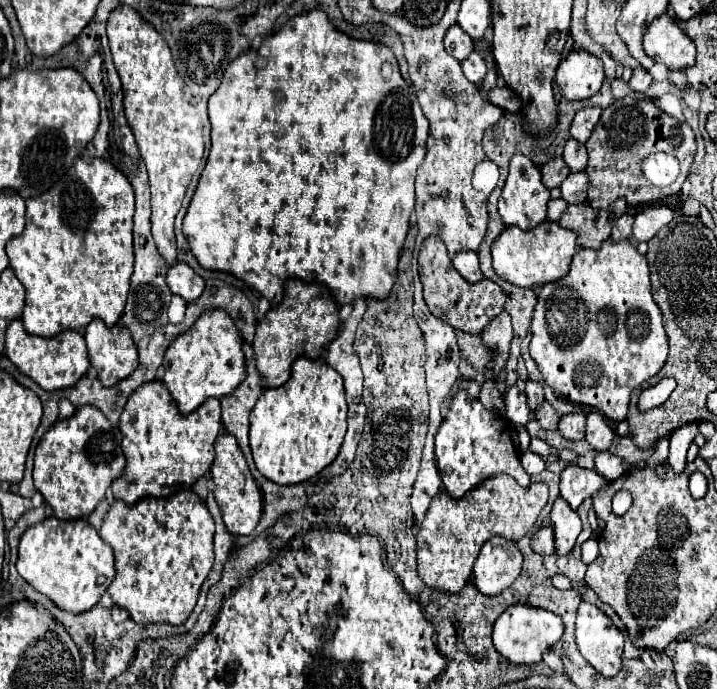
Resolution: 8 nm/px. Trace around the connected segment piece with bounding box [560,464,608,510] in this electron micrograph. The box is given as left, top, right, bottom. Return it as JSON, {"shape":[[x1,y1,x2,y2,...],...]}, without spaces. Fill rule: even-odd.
{"shape":[[570,464,560,474,560,496,568,502,572,510,576,510,584,498,594,496,606,484,608,482,602,476,598,476,594,470]]}

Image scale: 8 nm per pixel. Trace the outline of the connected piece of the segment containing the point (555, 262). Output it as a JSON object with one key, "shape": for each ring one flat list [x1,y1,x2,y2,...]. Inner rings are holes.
{"shape":[[544,220,534,230,522,230,518,226,508,226,492,244,492,266,502,280,514,286,532,288,548,282,556,282,570,270,572,256,576,254,576,234,562,228,558,222]]}

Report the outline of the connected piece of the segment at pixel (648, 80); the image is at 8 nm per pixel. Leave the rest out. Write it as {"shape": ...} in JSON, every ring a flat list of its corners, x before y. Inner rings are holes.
{"shape":[[636,68,636,70,632,72,632,78,630,78,628,84,630,84,632,90,644,92,644,90,648,90,648,86,652,84,652,76,650,76,650,72,644,70,644,68]]}

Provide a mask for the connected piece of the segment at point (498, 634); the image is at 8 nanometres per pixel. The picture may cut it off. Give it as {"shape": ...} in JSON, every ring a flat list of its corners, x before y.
{"shape":[[514,604,510,606,494,624,494,646,496,650,514,664,536,664,542,660,542,652,548,650,562,638,564,624,562,620,544,608,534,608,528,604]]}

